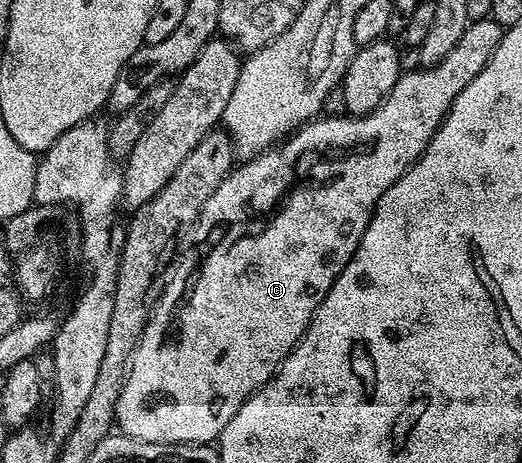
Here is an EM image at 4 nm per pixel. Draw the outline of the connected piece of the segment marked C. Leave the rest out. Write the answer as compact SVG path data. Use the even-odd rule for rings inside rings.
M490 17L472 21L468 24L465 35L457 39L457 47L453 47L436 65L415 67L412 73L400 72L397 83L389 91L387 98L372 113L342 115L343 117L319 115L314 120L301 125L282 143L276 143L251 160L244 160L232 168L217 187L217 191L213 191L198 221L190 230L191 246L184 253L182 250L178 254L174 262L175 270L173 265L170 270L171 278L168 279L159 302L156 305L154 302L153 312L148 316L147 325L143 328L141 339L133 351L127 367L127 377L123 381L121 395L117 399L115 408L115 425L120 434L162 445L202 445L214 442L219 433L225 431L229 419L237 415L240 407L247 402L247 398L273 377L283 360L295 350L304 331L309 327L311 317L317 311L321 299L325 299L325 295L357 251L359 237L365 231L371 212L377 207L381 195L385 195L385 191L389 191L389 187L393 187L393 183L397 183L397 179L401 179L407 168L422 155L425 147L433 139L433 135L439 130L444 117L451 110L451 104L455 102L457 95L461 95L467 84L477 79L477 75L481 75L485 63L489 63L493 51L497 51L501 43L504 32L504 26L498 25Z

